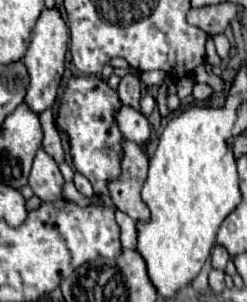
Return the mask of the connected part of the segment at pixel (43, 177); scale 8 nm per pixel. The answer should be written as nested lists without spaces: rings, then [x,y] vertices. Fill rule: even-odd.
[[[38,149],[32,173],[30,173],[30,187],[42,201],[58,201],[62,199],[64,191],[64,177],[58,169],[58,163],[44,151]]]

